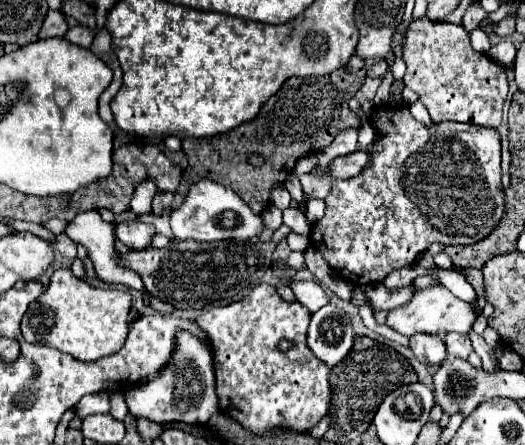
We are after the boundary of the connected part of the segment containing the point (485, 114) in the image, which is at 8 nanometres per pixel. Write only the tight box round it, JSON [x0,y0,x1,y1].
[402,16,508,128]

